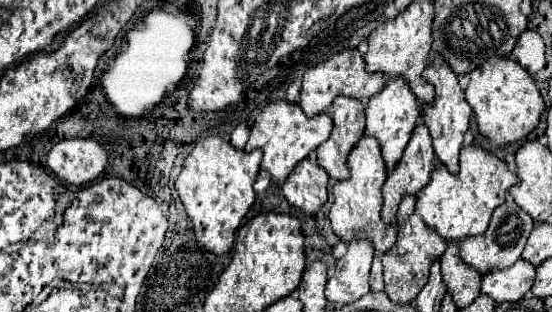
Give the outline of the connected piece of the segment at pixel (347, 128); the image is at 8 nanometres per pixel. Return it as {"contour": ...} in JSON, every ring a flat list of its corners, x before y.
{"contour":[[336,96,330,106,334,130,330,138,316,148,316,160,330,174,332,180,348,178,350,172,346,168,346,156,352,146,364,134,364,104,352,96]]}

